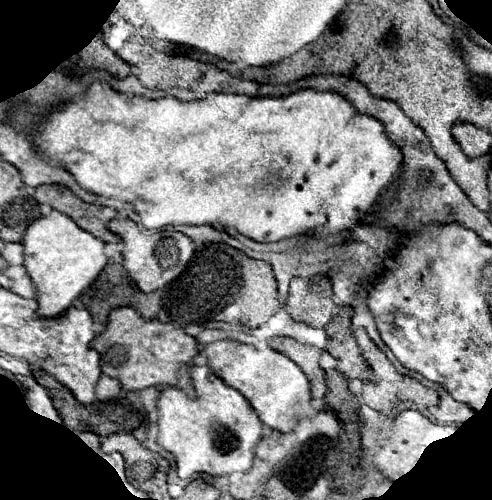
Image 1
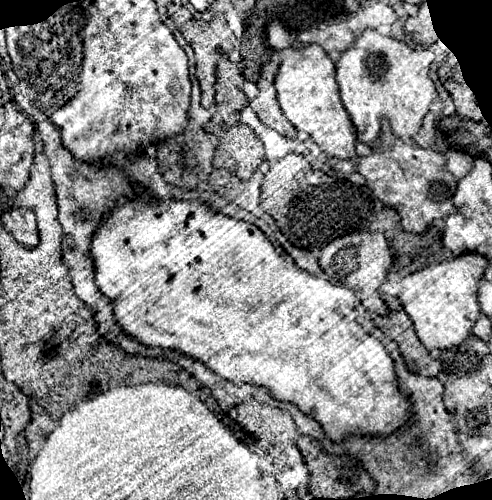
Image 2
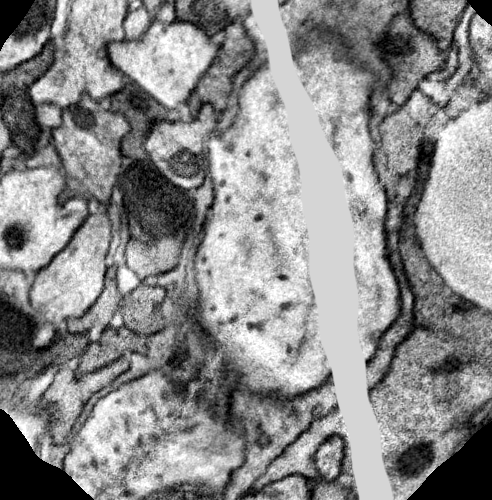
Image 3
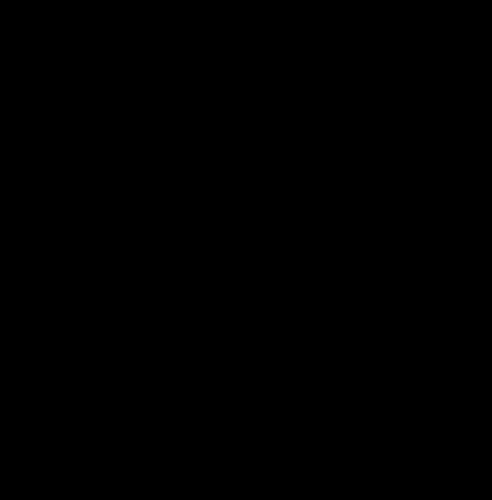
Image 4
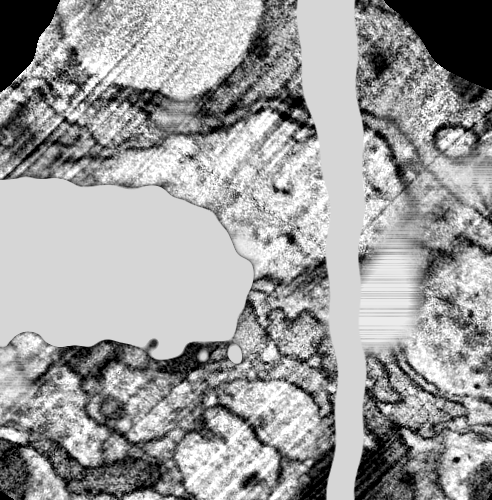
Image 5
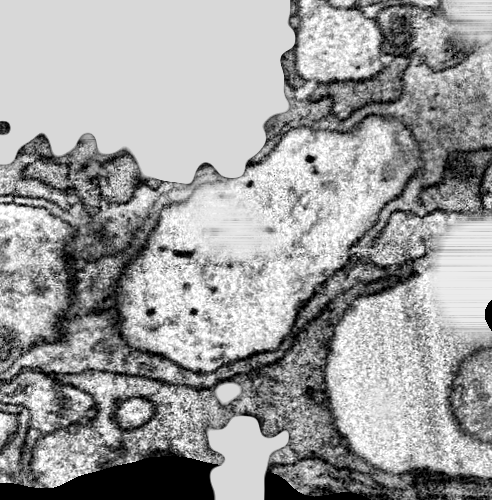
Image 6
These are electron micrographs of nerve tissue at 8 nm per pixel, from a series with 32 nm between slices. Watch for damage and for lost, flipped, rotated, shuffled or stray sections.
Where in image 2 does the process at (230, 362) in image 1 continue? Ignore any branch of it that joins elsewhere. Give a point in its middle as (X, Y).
(306, 93)

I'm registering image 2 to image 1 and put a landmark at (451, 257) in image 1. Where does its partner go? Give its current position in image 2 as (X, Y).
(92, 130)

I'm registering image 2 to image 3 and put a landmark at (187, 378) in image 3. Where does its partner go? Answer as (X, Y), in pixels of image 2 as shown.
(161, 150)

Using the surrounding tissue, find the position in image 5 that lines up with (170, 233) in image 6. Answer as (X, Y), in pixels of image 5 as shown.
(290, 265)

